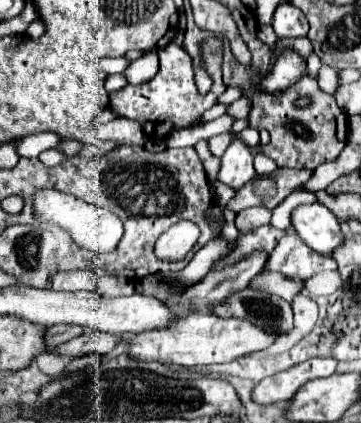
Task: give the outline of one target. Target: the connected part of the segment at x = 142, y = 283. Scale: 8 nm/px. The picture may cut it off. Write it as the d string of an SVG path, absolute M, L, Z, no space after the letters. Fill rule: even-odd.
M254 250L248 258L240 260L240 262L234 262L234 264L228 264L224 266L222 270L212 270L204 276L202 282L198 282L196 286L188 288L184 294L170 294L166 286L158 286L156 284L156 278L154 276L146 276L142 280L136 282L136 292L144 294L144 296L156 296L164 302L168 302L168 306L172 310L178 310L178 314L192 314L192 312L210 312L210 302L220 302L222 298L226 298L226 294L234 294L234 290L242 290L250 284L250 280L264 268L268 260L268 254L264 250Z

